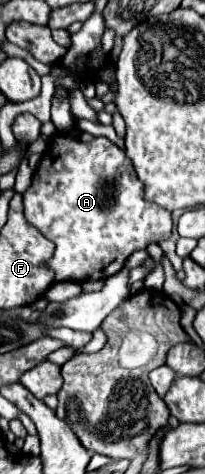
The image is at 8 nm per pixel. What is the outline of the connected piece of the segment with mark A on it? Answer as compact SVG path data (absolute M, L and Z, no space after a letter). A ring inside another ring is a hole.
M64 133L50 137L48 151L34 171L32 185L24 191L24 215L28 223L32 223L44 237L48 237L56 245L54 257L50 259L50 267L56 273L54 281L106 279L122 269L124 261L134 249L146 249L148 243L167 240L172 229L170 213L144 201L142 183L138 181L132 161L126 157L124 149L120 149L106 137L82 143Z

